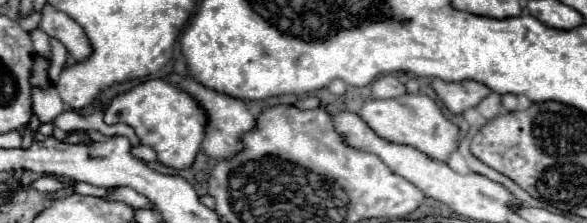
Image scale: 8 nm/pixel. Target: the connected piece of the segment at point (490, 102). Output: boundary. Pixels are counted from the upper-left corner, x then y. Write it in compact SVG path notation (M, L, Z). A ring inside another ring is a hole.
M491 92L485 100L481 100L481 104L475 108L479 114L483 114L487 120L495 118L497 114L501 114L503 106L501 106L501 96L497 92Z

